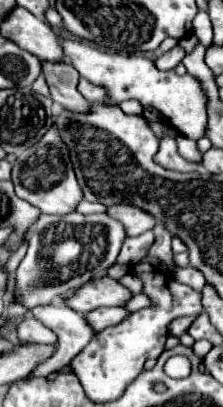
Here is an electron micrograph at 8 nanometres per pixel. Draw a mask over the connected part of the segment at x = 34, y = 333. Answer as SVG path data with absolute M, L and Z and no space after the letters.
M26 315L18 327L16 333L20 337L20 341L28 341L28 343L40 343L40 345L56 345L58 337L52 329L48 329L46 325L42 325L38 319L34 319L32 315Z

